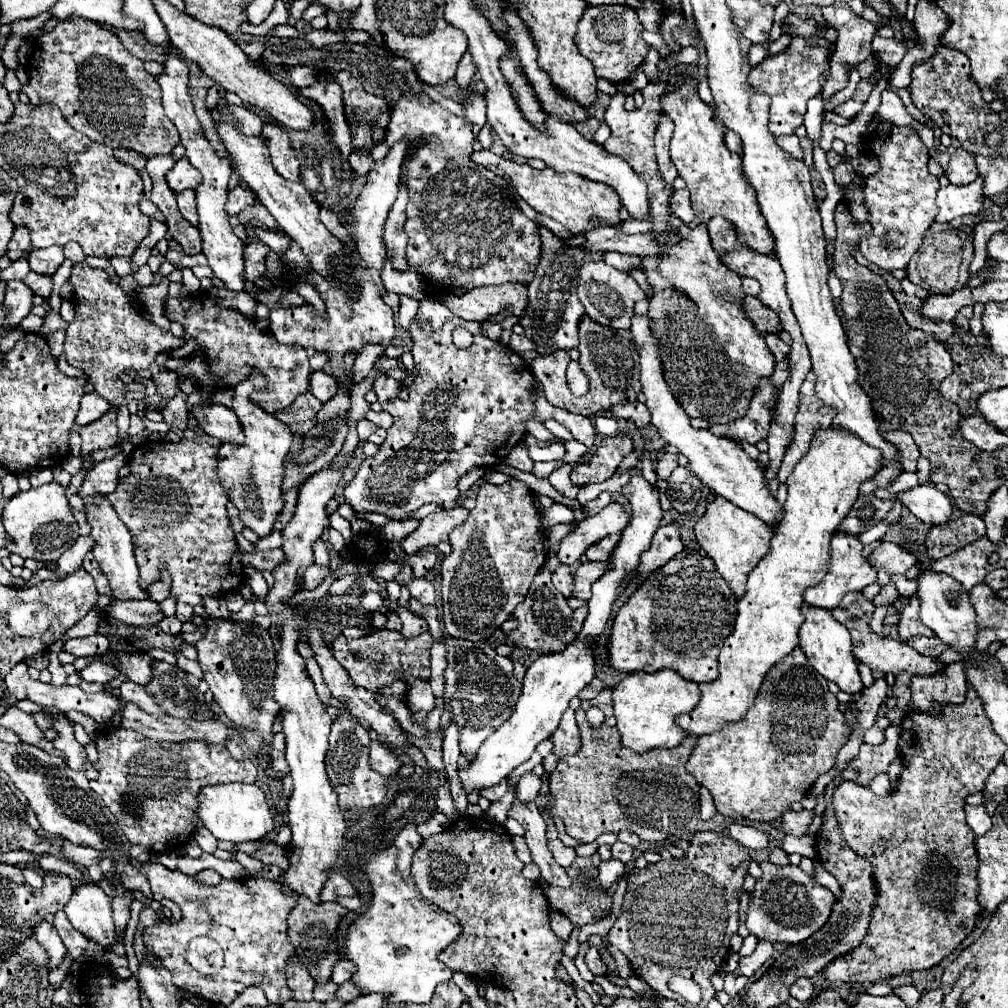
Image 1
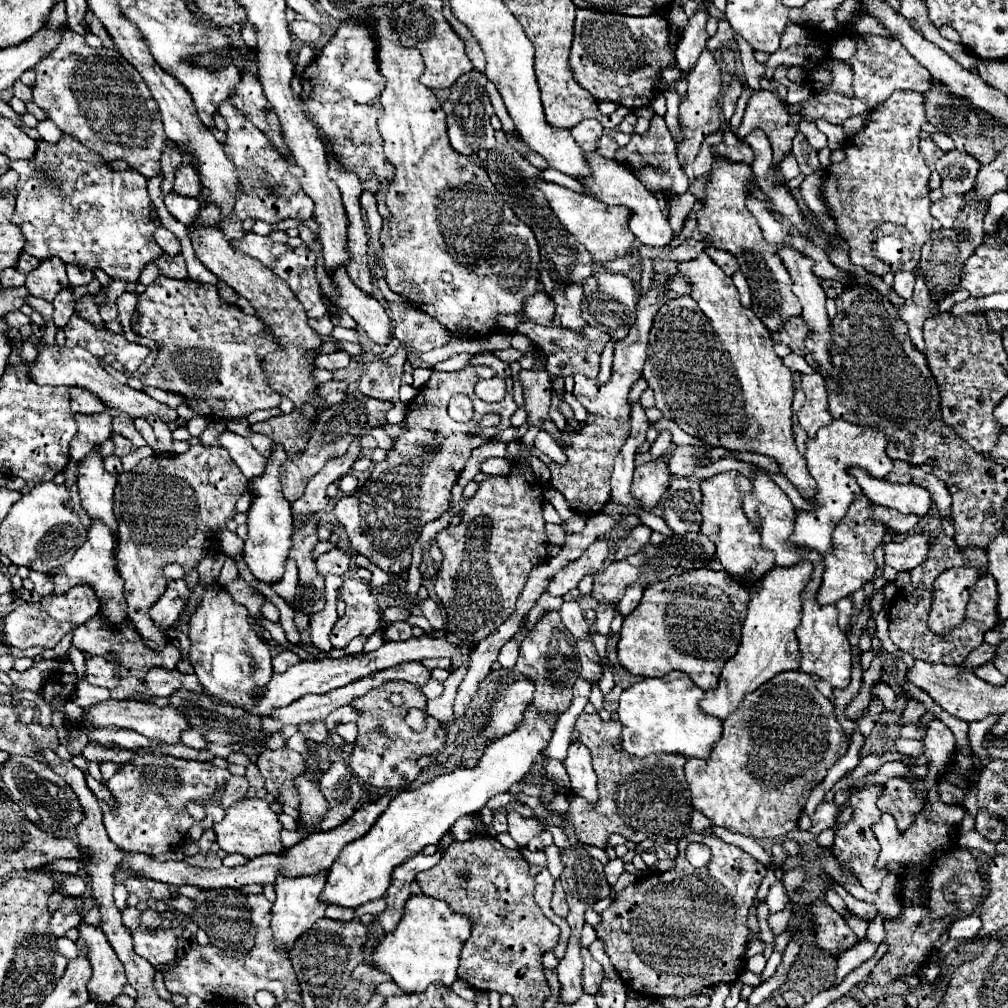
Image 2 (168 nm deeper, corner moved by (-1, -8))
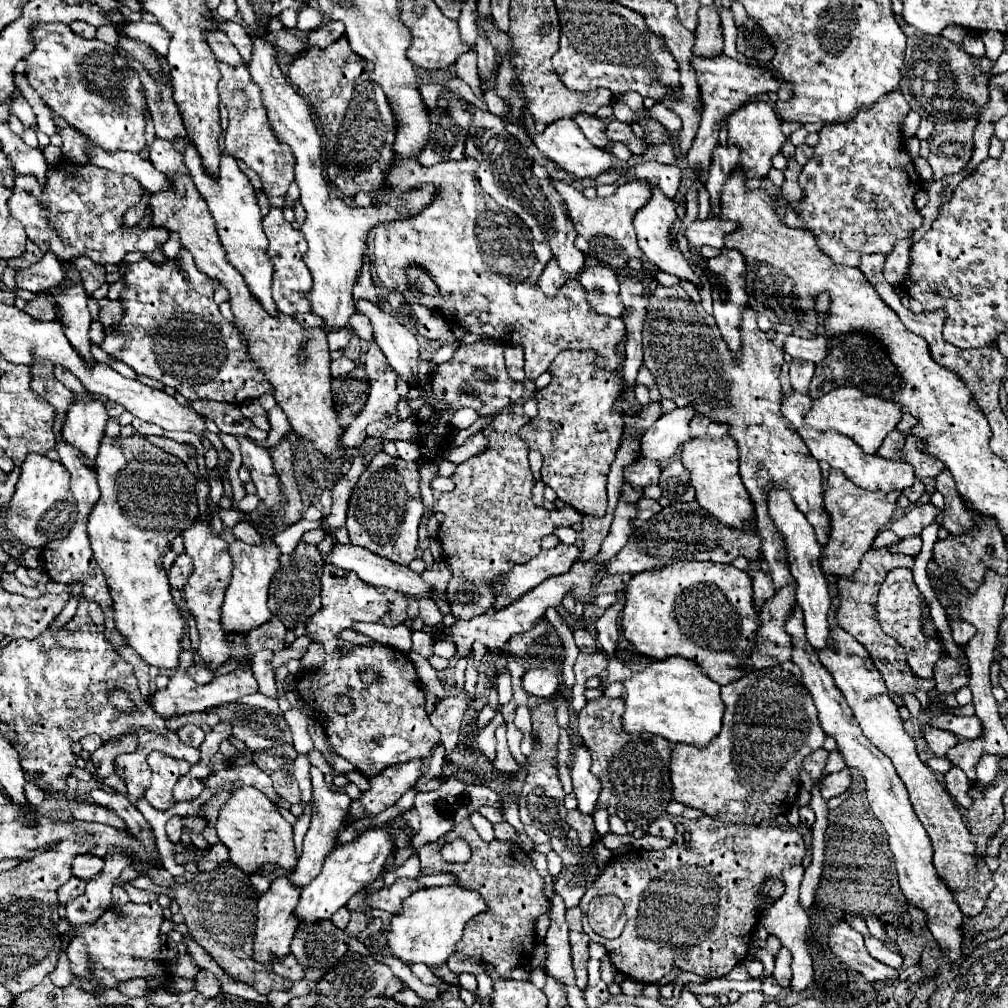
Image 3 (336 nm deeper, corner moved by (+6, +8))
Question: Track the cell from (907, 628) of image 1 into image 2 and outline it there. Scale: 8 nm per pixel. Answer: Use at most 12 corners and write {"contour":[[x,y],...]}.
{"contour":[[954,566],[934,580],[928,628],[962,624],[982,568]]}

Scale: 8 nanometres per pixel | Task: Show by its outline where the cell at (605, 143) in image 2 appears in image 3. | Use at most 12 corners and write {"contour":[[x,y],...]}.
{"contour":[[611,121],[605,135],[623,142],[633,155],[643,154],[643,143],[631,126]]}

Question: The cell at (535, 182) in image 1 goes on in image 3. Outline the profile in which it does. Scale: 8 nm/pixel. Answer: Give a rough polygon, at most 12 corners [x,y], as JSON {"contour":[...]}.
{"contour":[[553,182],[575,224],[575,246],[611,268],[641,260],[633,216],[651,198],[625,182],[585,198]]}

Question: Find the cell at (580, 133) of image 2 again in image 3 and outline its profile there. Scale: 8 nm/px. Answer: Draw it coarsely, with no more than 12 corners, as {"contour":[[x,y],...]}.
{"contour":[[587,114],[575,116],[577,126],[597,148],[611,148],[607,124]]}

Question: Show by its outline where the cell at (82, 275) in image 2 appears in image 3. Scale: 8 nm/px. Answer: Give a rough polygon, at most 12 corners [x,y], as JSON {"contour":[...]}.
{"contour":[[85,256],[73,264],[81,274],[83,288],[93,294],[105,284],[105,268]]}

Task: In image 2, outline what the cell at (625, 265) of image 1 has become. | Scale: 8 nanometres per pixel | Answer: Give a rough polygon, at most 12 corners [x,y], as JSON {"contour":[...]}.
{"contour":[[674,274],[666,288],[676,296],[690,294],[686,278]]}

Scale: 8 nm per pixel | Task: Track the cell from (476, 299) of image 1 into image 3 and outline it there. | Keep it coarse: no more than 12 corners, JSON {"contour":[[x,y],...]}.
{"contour":[[551,260],[539,278],[539,288],[555,296],[565,284],[565,274]]}

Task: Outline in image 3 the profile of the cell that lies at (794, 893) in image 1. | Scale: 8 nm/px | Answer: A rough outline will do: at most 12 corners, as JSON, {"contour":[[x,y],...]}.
{"contour":[[835,922],[827,944],[841,962],[871,982],[895,982],[893,970],[871,958],[863,936]]}

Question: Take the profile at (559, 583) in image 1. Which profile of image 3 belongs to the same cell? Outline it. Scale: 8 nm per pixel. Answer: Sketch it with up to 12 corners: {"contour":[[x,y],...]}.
{"contour":[[575,630],[575,644],[581,652],[597,652],[597,642],[587,630]]}

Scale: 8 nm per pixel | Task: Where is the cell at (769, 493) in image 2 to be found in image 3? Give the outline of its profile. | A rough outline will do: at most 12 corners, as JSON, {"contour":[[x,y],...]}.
{"contour":[[773,488],[771,514],[789,550],[807,640],[829,638],[831,598],[813,526]]}

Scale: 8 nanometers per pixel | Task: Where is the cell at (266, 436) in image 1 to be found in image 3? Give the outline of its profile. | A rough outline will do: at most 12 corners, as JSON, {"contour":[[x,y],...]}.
{"contour":[[269,536],[263,546],[229,544],[233,578],[221,624],[247,634],[271,620],[267,592],[279,564]]}

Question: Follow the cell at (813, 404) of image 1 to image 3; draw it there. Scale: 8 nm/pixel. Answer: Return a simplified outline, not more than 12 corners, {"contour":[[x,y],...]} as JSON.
{"contour":[[791,360],[789,376],[797,392],[809,392],[815,364]]}

